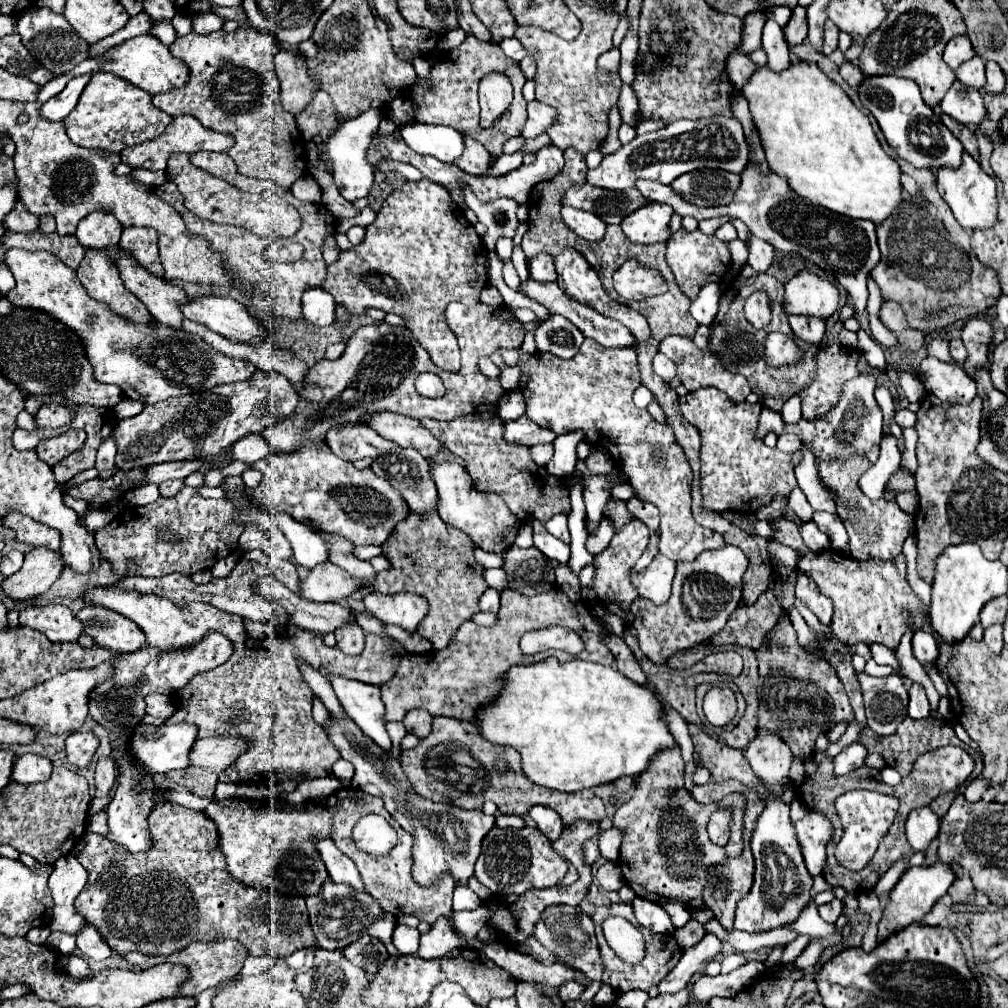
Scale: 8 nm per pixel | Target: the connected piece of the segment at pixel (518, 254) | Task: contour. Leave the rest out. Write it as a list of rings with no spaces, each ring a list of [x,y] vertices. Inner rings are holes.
[[[514,246],[511,261],[521,281],[526,281],[529,278],[528,261],[521,246]]]

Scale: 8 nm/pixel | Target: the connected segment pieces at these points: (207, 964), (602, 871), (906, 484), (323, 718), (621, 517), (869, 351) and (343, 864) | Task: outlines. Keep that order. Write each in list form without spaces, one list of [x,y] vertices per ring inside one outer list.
[[[217,940],[217,942],[193,942],[187,948],[183,948],[181,952],[175,952],[171,956],[145,956],[141,952],[129,952],[123,958],[129,964],[133,964],[137,970],[145,970],[145,968],[151,968],[151,966],[157,966],[157,964],[163,964],[163,962],[185,964],[187,970],[189,970],[189,978],[185,980],[185,984],[181,984],[181,994],[197,996],[203,990],[207,990],[211,986],[217,986],[227,978],[237,976],[241,972],[241,968],[243,968],[243,962],[245,962],[247,956],[249,956],[247,950],[237,940],[223,940],[223,942]]]
[[[603,864],[603,866],[599,866],[599,884],[605,890],[619,890],[625,884],[619,864]]]
[[[899,468],[899,470],[895,470],[895,472],[889,476],[889,480],[887,480],[885,488],[887,488],[887,490],[889,490],[889,488],[893,488],[893,490],[915,488],[915,482],[913,482],[913,474],[911,474],[909,470],[903,470],[903,468]]]
[[[319,698],[313,700],[313,720],[320,725],[323,729],[326,729],[326,722],[329,719],[329,712],[325,710],[323,702]]]
[[[609,498],[607,506],[603,508],[603,514],[609,514],[609,516],[611,516],[611,520],[613,520],[613,524],[615,524],[617,530],[619,530],[627,520],[633,518],[633,516],[629,514],[629,510],[625,508],[625,502],[615,500],[615,498]]]
[[[863,328],[857,330],[857,336],[859,336],[857,350],[863,354],[863,358],[869,362],[871,368],[885,374],[887,372],[887,360],[885,360],[885,354],[883,354],[883,348],[877,342],[873,342],[871,336],[867,336]]]
[[[319,838],[317,850],[321,852],[327,872],[335,884],[349,884],[351,888],[357,888],[357,892],[367,892],[361,874],[357,872],[357,866],[333,844],[331,838]]]

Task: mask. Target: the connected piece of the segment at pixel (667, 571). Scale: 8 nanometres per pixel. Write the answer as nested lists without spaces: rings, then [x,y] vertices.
[[[657,554],[645,572],[636,574],[633,569],[630,572],[633,586],[639,590],[639,596],[651,600],[653,604],[667,602],[671,594],[673,576],[675,576],[675,562],[663,554]]]

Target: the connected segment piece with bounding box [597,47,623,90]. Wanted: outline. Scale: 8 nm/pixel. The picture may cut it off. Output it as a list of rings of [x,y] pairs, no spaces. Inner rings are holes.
[[[613,47],[609,52],[602,54],[598,58],[597,66],[599,69],[608,69],[608,72],[612,76],[612,84],[619,90],[622,87],[622,80],[619,78],[619,65],[620,65],[620,50],[619,48]]]

